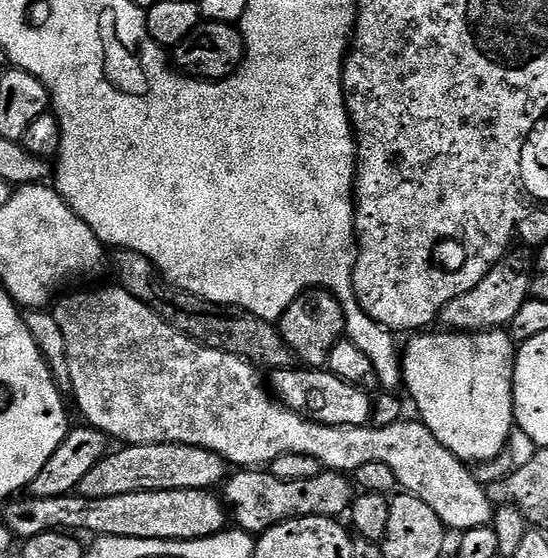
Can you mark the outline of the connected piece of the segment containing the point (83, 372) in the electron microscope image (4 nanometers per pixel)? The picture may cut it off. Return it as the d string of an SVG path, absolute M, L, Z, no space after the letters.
M112 286L112 288L99 288L96 292L75 292L72 296L66 296L64 295L54 305L53 315L57 318L57 326L61 326L61 334L65 334L65 354L69 362L69 378L73 382L73 390L70 395L75 399L75 404L79 407L80 414L87 419L84 421L90 427L104 432L112 441L123 440L119 442L127 446L133 444L184 444L185 446L199 446L213 454L217 454L227 461L228 465L238 466L243 470L255 470L260 466L270 465L272 460L281 458L285 454L315 456L324 469L344 474L353 474L357 470L357 466L365 466L365 462L385 462L385 466L389 466L389 470L393 470L397 474L399 488L404 493L421 498L421 502L425 502L425 506L431 507L433 514L437 514L437 518L441 518L444 528L448 530L456 528L456 533L462 534L474 528L486 528L492 523L493 503L491 504L490 498L487 497L488 489L484 485L479 484L474 471L464 461L457 459L448 448L441 446L441 442L437 442L437 438L433 438L430 430L418 419L412 418L410 420L410 418L404 418L398 424L385 426L384 428L376 428L374 426L361 428L341 426L340 428L334 428L324 424L314 424L313 421L306 420L300 412L294 412L292 408L287 408L285 405L280 404L278 399L269 391L268 385L265 383L264 373L256 368L254 364L251 364L248 360L237 358L233 354L225 354L221 350L204 348L203 345L198 344L195 340L179 335L179 333L173 330L173 326L166 324L153 309L145 306L145 302L133 298L133 294L129 294L123 288Z

